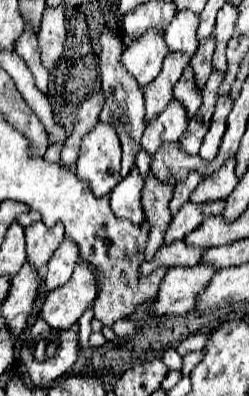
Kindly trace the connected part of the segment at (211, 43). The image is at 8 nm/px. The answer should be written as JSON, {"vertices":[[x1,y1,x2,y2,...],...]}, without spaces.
{"vertices":[[209,37,199,43,197,53,191,57,191,67,195,71,195,79,197,79,199,87,203,87,207,83,207,79,213,71,213,65,211,65,213,51,215,51,215,37]]}

